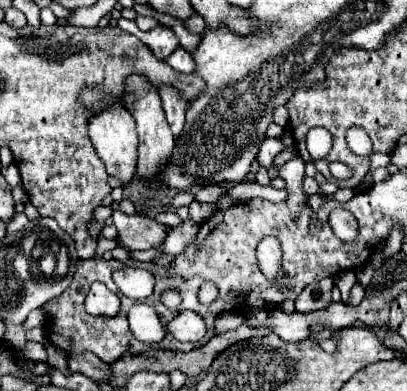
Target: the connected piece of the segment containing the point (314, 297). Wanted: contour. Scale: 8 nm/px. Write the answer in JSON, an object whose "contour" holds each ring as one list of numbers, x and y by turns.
{"contour":[[325,278,321,282,311,282,303,288,303,292,295,300,295,308,299,312,307,310,325,310,331,306,331,288,333,288,333,278]]}

